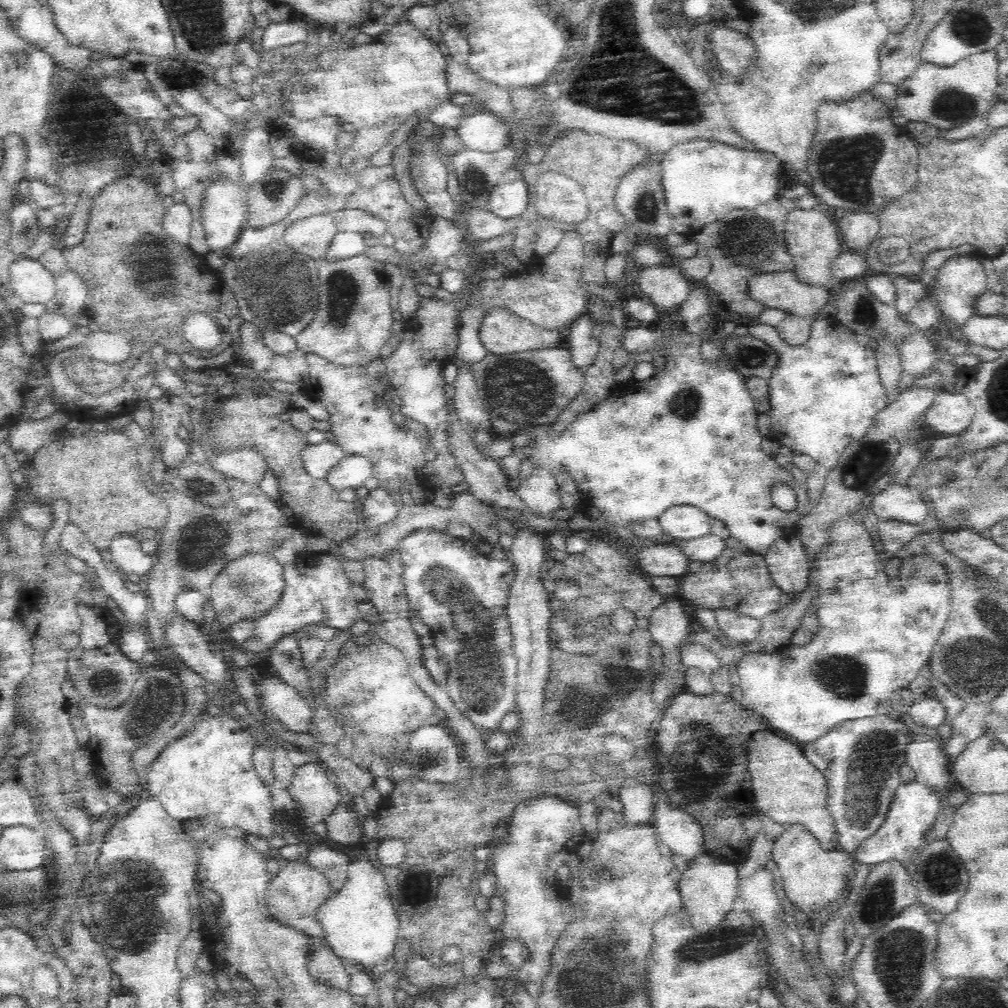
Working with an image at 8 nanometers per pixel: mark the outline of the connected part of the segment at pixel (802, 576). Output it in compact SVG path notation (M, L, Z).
M792 534L784 536L764 554L776 588L786 596L798 596L810 586L812 560L808 558L802 542Z

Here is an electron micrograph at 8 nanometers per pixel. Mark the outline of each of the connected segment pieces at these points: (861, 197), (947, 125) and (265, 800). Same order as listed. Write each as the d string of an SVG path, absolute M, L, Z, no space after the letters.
M870 92L848 104L822 104L818 108L818 132L814 134L806 166L806 172L812 176L812 194L820 204L872 214L906 196L918 186L920 144L912 136L902 134L886 102L876 100Z
M986 50L970 54L952 66L920 64L916 72L898 86L896 108L910 122L926 122L930 130L950 130L966 124L972 118L986 118L996 106L998 96L998 54Z
M202 716L196 728L192 728L186 736L180 740L170 742L162 754L154 760L154 764L144 774L144 796L152 794L156 796L166 812L176 820L188 820L188 818L208 818L216 822L220 828L240 828L246 834L256 834L262 838L272 838L276 834L276 824L272 820L272 792L270 786L266 786L258 770L254 768L252 756L254 750L264 744L264 740L256 740L258 736L252 732L246 732L238 726L238 722L230 716Z

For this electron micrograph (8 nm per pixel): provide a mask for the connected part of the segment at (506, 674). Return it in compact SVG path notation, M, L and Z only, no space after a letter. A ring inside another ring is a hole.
M418 530L408 534L400 542L400 554L404 562L402 582L406 588L410 612L414 612L422 624L430 630L434 638L434 646L444 656L448 664L448 682L444 684L448 696L458 706L460 714L464 714L470 724L474 724L480 732L496 732L500 730L502 718L516 710L516 674L518 660L512 648L512 634L508 622L508 596L516 576L514 562L510 560L494 560L486 554L480 554L470 540L454 538L448 532L430 532Z

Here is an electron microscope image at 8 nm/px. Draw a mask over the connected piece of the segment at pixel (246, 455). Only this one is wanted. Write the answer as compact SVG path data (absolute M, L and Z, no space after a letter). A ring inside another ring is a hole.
M234 448L230 452L212 454L208 460L212 468L228 476L228 480L234 478L246 484L260 484L266 470L270 470L264 456L256 448Z

